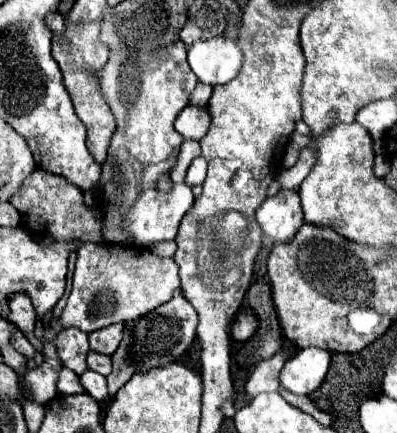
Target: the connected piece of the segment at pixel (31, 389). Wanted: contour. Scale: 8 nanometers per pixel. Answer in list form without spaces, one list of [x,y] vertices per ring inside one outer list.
[[[44,342],[44,360],[36,368],[28,368],[24,374],[24,386],[30,398],[38,404],[48,404],[56,396],[56,382],[62,368],[58,350],[52,342]]]

